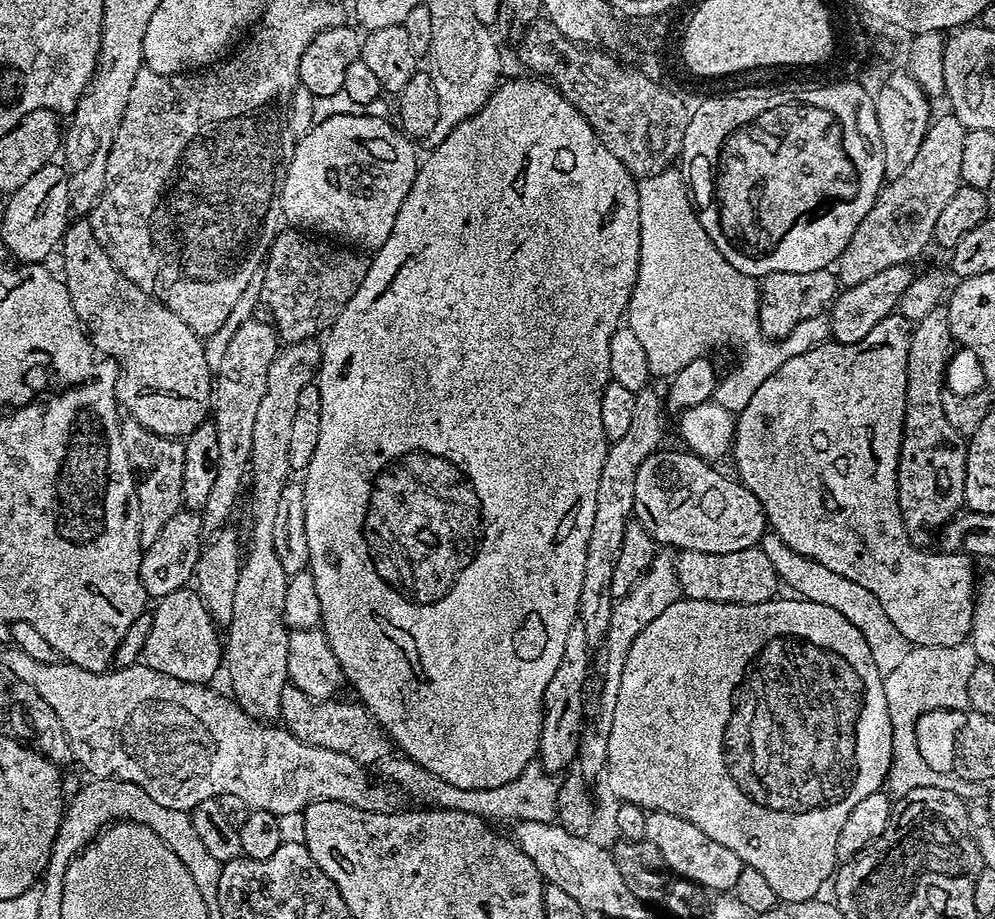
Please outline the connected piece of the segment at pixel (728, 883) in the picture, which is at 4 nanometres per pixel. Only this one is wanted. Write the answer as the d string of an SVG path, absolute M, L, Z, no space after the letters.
M648 812L644 839L658 849L658 854L662 854L664 867L669 873L675 874L679 879L700 884L705 890L716 894L731 893L738 882L738 874L742 874L746 867L738 854L734 854L734 850L726 850L726 846L721 846L719 842L714 842L714 838L702 834L694 822L678 818L678 814Z

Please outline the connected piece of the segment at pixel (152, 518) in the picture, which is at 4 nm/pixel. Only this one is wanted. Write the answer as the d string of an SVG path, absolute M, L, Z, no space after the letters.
M125 415L121 419L120 433L122 434L122 442L126 446L128 461L132 463L133 469L138 473L136 505L138 506L138 518L140 519L140 547L146 549L154 542L154 538L158 538L158 533L161 532L162 526L166 526L166 521L174 518L174 514L181 511L184 502L182 498L184 446L179 439L171 436L159 436L150 430L146 430L146 426L142 426L142 422L138 422L130 415Z

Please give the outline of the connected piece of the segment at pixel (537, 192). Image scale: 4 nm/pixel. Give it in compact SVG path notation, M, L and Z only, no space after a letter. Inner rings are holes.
M528 78L528 79L530 79L530 80L508 80L508 79L505 79L505 80L504 80L504 81L503 81L503 83L501 83L501 84L500 84L500 85L499 85L499 87L497 87L497 89L496 89L496 91L495 91L495 92L493 92L493 93L492 93L492 97L490 97L490 99L488 99L488 100L487 100L487 101L486 101L486 103L484 103L484 105L483 105L483 106L482 106L482 110L478 110L478 111L477 111L477 112L476 112L476 113L475 113L475 114L474 114L474 115L472 115L472 116L471 116L471 117L470 117L470 118L469 118L469 120L467 120L467 121L466 121L466 122L462 122L462 123L461 123L461 124L459 124L459 126L458 126L458 127L457 127L457 128L455 128L455 130L453 130L453 132L452 132L452 133L451 133L451 134L449 134L449 136L447 136L447 137L446 137L446 138L445 138L445 139L444 139L444 141L443 141L443 142L441 142L441 143L440 143L440 144L439 144L439 146L438 146L438 147L437 147L437 148L433 148L433 149L431 149L431 151L429 151L429 152L428 152L428 153L427 153L427 154L428 154L428 155L429 155L429 156L428 156L428 157L426 157L426 158L425 158L425 160L424 160L424 157L423 157L423 160L422 160L422 163L421 163L421 164L420 164L420 165L419 165L419 167L417 167L417 169L416 169L416 177L415 177L415 178L414 178L414 182L413 182L413 183L412 183L412 185L411 185L411 186L410 186L410 194L406 194L406 198L405 198L405 199L404 199L404 201L403 201L403 202L402 202L402 206L401 206L401 207L400 207L400 209L399 209L399 210L398 210L398 214L397 214L397 215L396 215L396 217L395 217L395 218L394 218L394 230L393 230L393 231L392 231L392 233L391 233L391 234L390 234L390 238L386 238L386 242L385 242L385 243L384 243L384 244L383 244L383 246L382 246L382 247L381 247L381 248L378 248L378 249L375 249L375 252L374 252L374 255L373 255L373 256L376 256L376 257L374 257L374 258L373 258L373 257L371 257L371 260L370 260L370 263L369 263L369 266L368 266L368 273L367 273L367 274L366 274L366 278L362 278L362 286L358 286L358 290L357 290L357 291L356 291L356 293L355 293L355 294L354 294L354 298L350 298L350 302L346 302L346 310L342 310L342 314L338 314L338 318L337 318L337 319L336 319L336 320L335 320L335 322L333 322L333 323L332 323L332 326L331 326L331 328L329 328L329 329L328 329L328 331L327 331L327 333L326 333L326 335L325 335L325 336L324 336L324 337L323 337L323 340L322 340L322 351L321 351L321 354L320 354L320 366L319 366L319 369L318 369L318 383L319 383L319 385L320 385L320 397L321 397L321 398L322 398L322 427L321 427L321 430L320 430L320 433L318 433L318 447L316 447L316 449L314 449L314 458L310 458L310 462L309 462L309 463L308 463L308 467L307 467L307 468L305 468L305 469L304 469L304 471L303 471L303 473L302 473L302 483L303 483L303 485L304 485L304 493L305 493L305 494L306 494L306 543L308 543L308 545L310 545L310 562L309 562L309 563L308 563L308 571L309 571L309 572L311 572L311 574L312 574L312 577L313 577L313 578L314 578L314 590L318 590L318 602L319 602L319 604L321 604L321 606L322 606L322 614L321 614L321 615L320 615L320 623L321 623L321 625L322 625L322 631L323 631L323 633L324 633L324 637L325 637L325 638L326 638L326 639L328 639L328 641L329 641L329 642L330 642L330 650L334 650L334 658L338 658L338 662L339 662L339 663L340 663L340 671L341 671L341 673L342 673L342 676L343 676L343 679L344 679L344 680L345 680L345 681L347 681L347 683L348 683L348 680L349 680L349 682L350 682L350 683L352 683L352 688L353 688L353 690L354 690L354 691L356 691L356 692L357 692L357 694L358 694L358 695L360 695L360 696L357 696L357 697L358 697L358 700L359 700L359 703L361 703L361 704L363 704L363 705L364 705L364 707L365 707L365 708L367 708L367 710L368 710L368 712L369 712L369 714L370 714L370 715L371 715L371 716L372 716L372 717L373 717L373 718L374 718L374 719L375 719L375 720L376 720L376 722L377 722L377 724L379 724L379 725L380 725L380 727L381 727L381 728L383 728L383 729L384 729L384 731L385 731L385 732L387 732L387 733L388 733L388 739L389 739L389 741L391 741L391 743L392 743L392 744L393 744L393 745L395 745L395 747L396 747L396 744L397 744L397 746L398 746L398 747L400 747L400 748L401 748L401 750L402 750L402 751L404 751L404 753L403 753L403 755L404 755L404 756L405 756L405 757L407 757L407 759L410 759L410 760L412 760L412 761L413 761L413 762L414 762L414 763L416 763L416 764L421 764L421 766L422 766L422 767L424 767L424 768L425 768L425 769L426 769L426 770L430 770L430 771L431 771L431 772L433 772L433 773L434 773L434 774L438 774L438 778L442 778L442 779L443 779L443 780L445 780L445 781L446 781L446 782L450 782L450 786L454 786L454 787L455 787L455 788L457 788L457 790L459 790L459 791L460 791L460 792L461 792L461 793L464 793L464 794L466 794L466 793L467 793L467 792L469 792L469 791L470 791L470 790L490 790L490 789L491 789L491 788L497 788L497 787L498 787L498 786L506 786L506 782L514 782L514 778L518 778L518 777L519 777L519 776L520 776L520 775L521 775L521 774L522 774L522 773L524 773L524 771L525 771L525 770L526 770L526 766L527 766L527 765L528 765L528 764L530 764L530 763L533 763L533 761L535 761L535 760L536 760L536 759L537 759L537 756L538 756L538 753L539 753L539 750L540 750L540 727L541 727L541 726L542 726L542 718L543 718L543 717L544 717L544 695L545 695L545 694L546 694L546 686L547 686L547 684L549 684L549 683L550 683L550 678L551 678L551 677L552 677L552 675L554 675L554 670L558 670L558 661L559 661L559 660L561 660L561 658L562 658L562 649L563 649L563 646L564 646L564 644L565 644L565 642L566 642L566 634L570 634L570 626L571 626L571 625L572 625L572 624L574 624L574 623L577 623L577 620L578 620L578 613L579 613L579 610L580 610L580 595L581 595L581 594L582 594L582 574L586 574L586 546L587 546L587 545L588 545L588 543L589 543L589 542L590 542L590 526L594 526L594 505L595 505L595 504L596 504L596 503L597 503L597 502L598 502L598 477L600 477L600 476L601 476L601 475L602 475L602 462L606 462L606 454L607 454L607 453L608 453L608 446L609 446L609 443L610 443L610 441L609 441L609 438L608 438L608 436L607 436L607 435L606 435L606 433L604 433L604 431L603 431L603 430L602 430L602 390L603 390L603 389L604 389L604 388L605 388L605 386L606 386L606 385L608 385L608 381L609 381L609 379L610 379L610 338L611 338L611 337L612 337L612 331L613 331L613 330L615 330L615 329L616 329L616 328L618 328L618 327L621 327L621 324L622 324L622 317L623 317L623 316L624 316L624 315L625 315L625 313L627 313L627 310L628 310L628 303L629 303L629 302L630 302L630 294L631 294L631 293L632 293L632 291L633 291L633 290L634 290L634 282L635 282L635 281L636 281L636 279L637 279L637 278L638 278L638 266L639 266L639 265L640 265L640 258L639 258L639 210L638 210L638 190L637 190L637 189L636 189L636 186L637 186L637 181L638 181L638 180L637 180L637 179L636 179L636 178L635 178L635 177L633 177L633 176L632 176L632 175L630 175L630 174L629 174L629 173L628 173L628 172L627 172L627 170L626 170L626 167L625 167L625 166L622 166L622 164L621 164L621 163L620 163L620 162L619 162L619 160L617 160L617 158L614 158L614 156L613 156L613 154L610 154L610 152L609 152L609 150L606 150L606 146L605 146L605 145L604 145L604 144L603 144L603 143L602 143L602 142L601 142L601 141L600 141L600 140L599 140L599 138L598 138L598 137L596 137L596 134L595 134L595 132L594 132L594 130L593 130L593 129L592 129L592 128L591 128L591 126L590 126L590 124L588 124L588 122L587 122L587 120L586 120L586 118L584 118L584 117L583 117L583 114L582 114L582 113L580 113L580 112L579 112L579 110L577 110L577 109L576 109L576 108L575 108L575 107L574 107L574 106L572 106L572 105L571 105L571 104L570 104L570 102L568 102L568 101L567 101L567 98L566 98L566 97L564 97L564 96L563 96L563 95L562 95L562 94L561 94L561 93L560 93L560 92L559 92L559 91L558 91L558 89L557 89L557 88L556 88L556 87L553 87L553 86L552 86L552 84L550 84L550 83L549 83L549 82L548 82L548 80L547 80L547 79L543 79L543 78Z

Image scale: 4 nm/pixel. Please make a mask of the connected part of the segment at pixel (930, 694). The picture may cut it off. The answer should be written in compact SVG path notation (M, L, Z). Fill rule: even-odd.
M964 641L950 647L909 647L905 660L897 668L885 673L883 693L886 694L887 714L891 724L892 762L889 775L909 780L909 785L929 783L937 779L935 765L926 760L918 750L916 722L921 714L934 709L961 711L968 703L970 676L979 664L971 641Z

